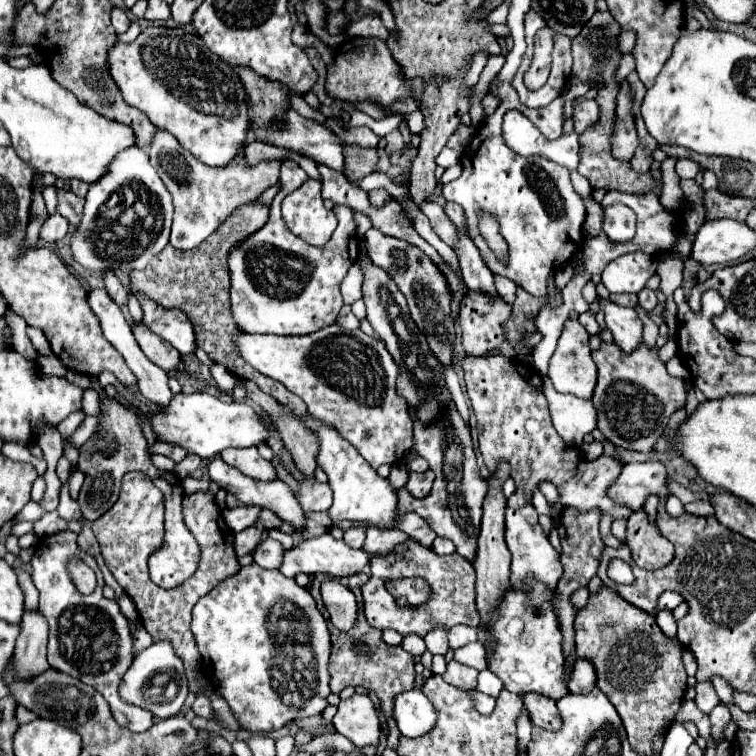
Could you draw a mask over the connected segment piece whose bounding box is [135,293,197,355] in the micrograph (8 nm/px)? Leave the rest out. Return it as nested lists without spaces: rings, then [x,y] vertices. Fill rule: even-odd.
[[[135,293],[141,309],[143,309],[143,323],[159,335],[163,341],[171,343],[181,355],[189,355],[195,351],[195,333],[193,325],[181,309],[161,309],[155,301],[149,301],[145,293]]]

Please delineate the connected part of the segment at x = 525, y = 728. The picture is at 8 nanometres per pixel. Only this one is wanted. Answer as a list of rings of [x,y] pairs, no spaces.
[[[521,713],[519,721],[517,721],[517,737],[519,737],[519,751],[523,753],[527,749],[527,743],[529,743],[529,737],[531,737],[531,721],[529,721],[529,715],[527,713]]]

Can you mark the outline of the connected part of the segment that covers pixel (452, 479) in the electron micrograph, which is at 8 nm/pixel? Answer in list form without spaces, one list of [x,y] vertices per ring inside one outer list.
[[[449,405],[447,415],[439,419],[435,425],[425,427],[417,421],[415,415],[413,419],[415,419],[413,447],[423,459],[427,459],[431,471],[435,473],[435,483],[429,497],[421,499],[413,497],[407,489],[399,489],[397,513],[403,515],[407,511],[413,511],[421,515],[439,537],[447,537],[455,543],[459,555],[463,555],[467,561],[473,561],[477,553],[477,537],[481,531],[481,505],[487,495],[487,481],[481,479],[479,475],[469,427],[457,413],[455,405]]]

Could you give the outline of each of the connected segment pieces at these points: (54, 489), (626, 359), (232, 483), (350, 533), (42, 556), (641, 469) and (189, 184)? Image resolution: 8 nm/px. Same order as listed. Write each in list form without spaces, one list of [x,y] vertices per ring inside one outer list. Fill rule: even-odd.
[[[47,469],[47,471],[45,471],[43,479],[45,479],[45,483],[47,483],[47,491],[45,491],[45,495],[43,495],[43,501],[41,501],[41,503],[43,503],[43,507],[45,507],[47,511],[53,511],[53,509],[57,507],[57,503],[59,503],[61,481],[59,481],[57,473],[55,473],[55,471],[51,471],[51,469]]]
[[[601,341],[601,347],[597,351],[593,351],[593,361],[597,363],[597,371],[599,371],[597,387],[591,397],[593,407],[597,409],[597,429],[615,447],[633,449],[633,451],[641,451],[641,453],[653,451],[653,445],[665,431],[673,411],[685,405],[687,391],[685,391],[683,381],[669,375],[665,369],[665,363],[659,359],[659,349],[647,347],[645,343],[641,343],[633,353],[621,353],[621,349],[617,349],[617,345]]]
[[[215,457],[209,463],[209,477],[211,481],[215,481],[221,489],[225,489],[227,493],[233,493],[241,503],[245,505],[259,505],[259,507],[267,507],[271,511],[275,511],[283,521],[289,521],[295,525],[295,529],[303,529],[303,509],[297,501],[297,497],[293,495],[291,487],[287,483],[283,483],[281,479],[273,479],[273,481],[253,481],[251,477],[245,477],[245,473],[241,473],[239,469],[233,469],[231,465],[225,465],[225,461],[221,457]]]
[[[351,527],[351,529],[347,529],[347,531],[345,531],[345,537],[343,537],[343,541],[345,541],[349,547],[353,547],[353,549],[361,549],[361,547],[363,547],[363,539],[365,539],[365,529],[361,529],[361,527]]]
[[[61,531],[47,539],[43,539],[35,555],[31,559],[33,565],[33,583],[39,589],[39,609],[47,617],[49,623],[49,651],[47,659],[49,665],[61,673],[67,673],[71,677],[77,677],[79,681],[93,685],[105,701],[111,705],[111,713],[117,719],[117,723],[129,731],[143,733],[151,729],[153,715],[145,709],[137,709],[119,697],[119,683],[125,671],[129,669],[133,661],[133,649],[131,649],[131,635],[127,629],[127,619],[121,613],[115,599],[103,597],[103,575],[97,565],[97,561],[79,549],[77,545],[77,533],[73,531]],[[81,559],[87,563],[95,575],[97,575],[97,587],[93,593],[83,595],[77,591],[77,587],[71,581],[69,575],[69,561]]]
[[[659,461],[627,463],[617,483],[609,489],[609,497],[629,505],[633,511],[641,509],[649,495],[657,495],[659,499],[667,499],[671,495],[665,465]]]
[[[157,131],[153,143],[147,147],[151,165],[157,169],[167,191],[173,195],[175,215],[171,227],[171,245],[177,249],[193,249],[203,239],[207,239],[237,207],[251,203],[265,189],[273,187],[279,179],[281,161],[265,159],[257,165],[249,165],[245,157],[245,147],[241,153],[223,167],[209,167],[197,161],[187,149],[183,149],[177,139],[167,131]]]

